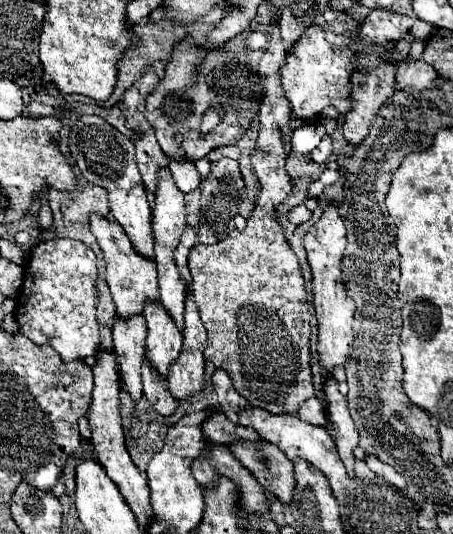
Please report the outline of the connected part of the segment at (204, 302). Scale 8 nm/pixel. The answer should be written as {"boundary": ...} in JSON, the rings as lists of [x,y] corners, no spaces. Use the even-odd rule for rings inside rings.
{"boundary":[[[278,20],[268,24],[268,48],[260,60],[260,76],[264,84],[264,102],[260,108],[260,136],[252,150],[250,162],[260,180],[258,206],[248,218],[248,224],[242,232],[232,230],[224,240],[202,246],[196,244],[190,250],[188,266],[194,278],[194,300],[200,310],[200,318],[208,330],[208,346],[204,358],[210,360],[216,368],[222,368],[230,374],[230,380],[240,396],[244,396],[252,406],[266,408],[272,414],[296,414],[298,406],[314,396],[312,384],[312,366],[310,366],[310,312],[306,304],[304,280],[298,266],[296,254],[290,250],[284,232],[274,218],[274,206],[286,200],[290,192],[290,176],[284,170],[284,160],[290,150],[290,140],[294,130],[290,130],[290,102],[286,102],[280,70],[286,64],[286,46],[280,36]]]}

